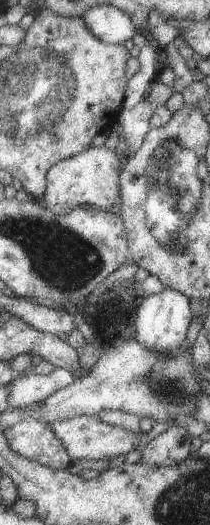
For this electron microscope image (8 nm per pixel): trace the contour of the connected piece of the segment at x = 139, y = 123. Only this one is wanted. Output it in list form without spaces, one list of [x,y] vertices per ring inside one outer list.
[[[145,92],[138,103],[130,109],[121,111],[120,117],[117,119],[126,141],[126,147],[122,154],[125,159],[140,147],[143,135],[150,129],[149,119],[153,109],[150,102],[146,100],[147,96],[148,92]]]

